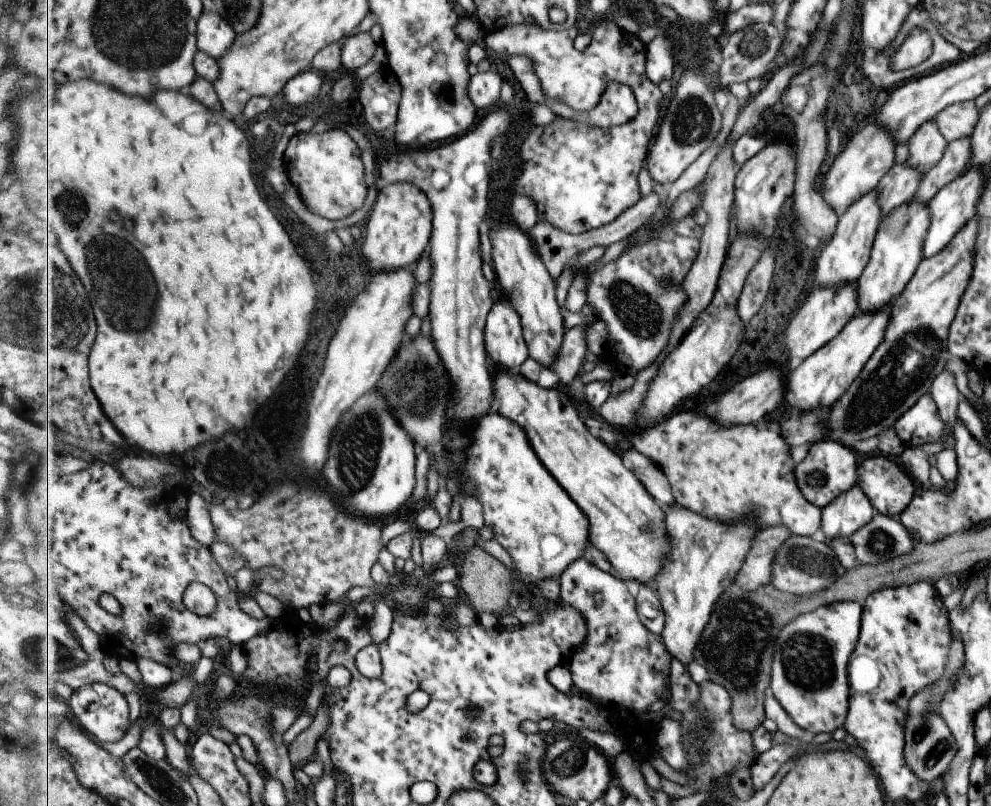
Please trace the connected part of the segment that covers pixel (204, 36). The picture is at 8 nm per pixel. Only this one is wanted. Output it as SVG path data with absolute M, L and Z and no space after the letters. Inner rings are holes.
M208 12L201 15L196 35L198 47L217 60L233 46L237 36L233 25L225 17Z

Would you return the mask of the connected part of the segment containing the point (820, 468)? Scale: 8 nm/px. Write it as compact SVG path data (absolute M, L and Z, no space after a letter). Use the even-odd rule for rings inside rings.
M827 438L808 448L805 458L796 464L796 477L805 500L823 510L836 496L844 494L858 482L855 468L857 460L849 447L841 446L840 442Z

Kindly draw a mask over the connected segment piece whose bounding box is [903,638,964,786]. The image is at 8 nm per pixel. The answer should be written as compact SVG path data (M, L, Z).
M950 638L948 661L940 679L928 687L923 687L923 690L916 692L908 700L908 715L904 722L903 756L907 768L920 781L929 785L937 785L939 777L948 767L956 751L953 735L949 732L948 726L945 726L945 723L941 720L937 707L941 695L952 687L950 680L962 667L963 659L963 645L960 642L952 641Z

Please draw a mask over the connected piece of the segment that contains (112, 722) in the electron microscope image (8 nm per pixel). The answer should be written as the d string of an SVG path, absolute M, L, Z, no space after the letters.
M91 683L74 690L70 698L73 717L93 737L104 743L116 743L126 737L130 729L131 709L127 697L119 690L103 683Z

